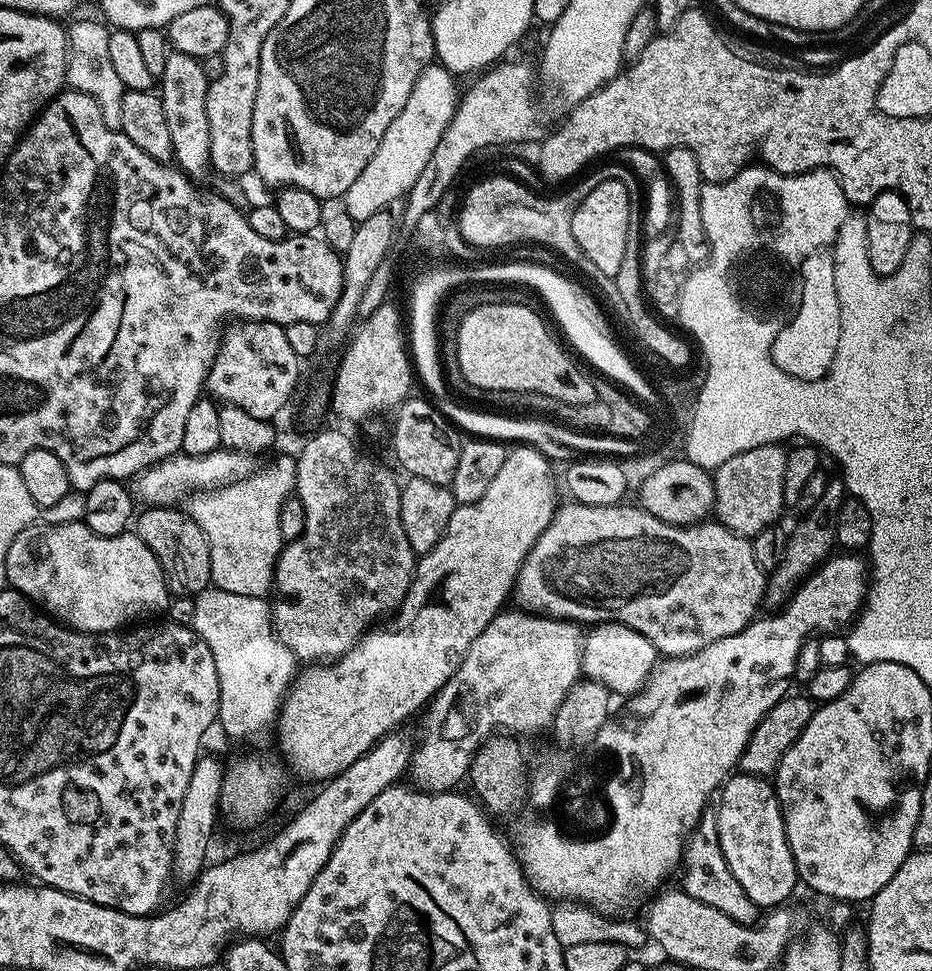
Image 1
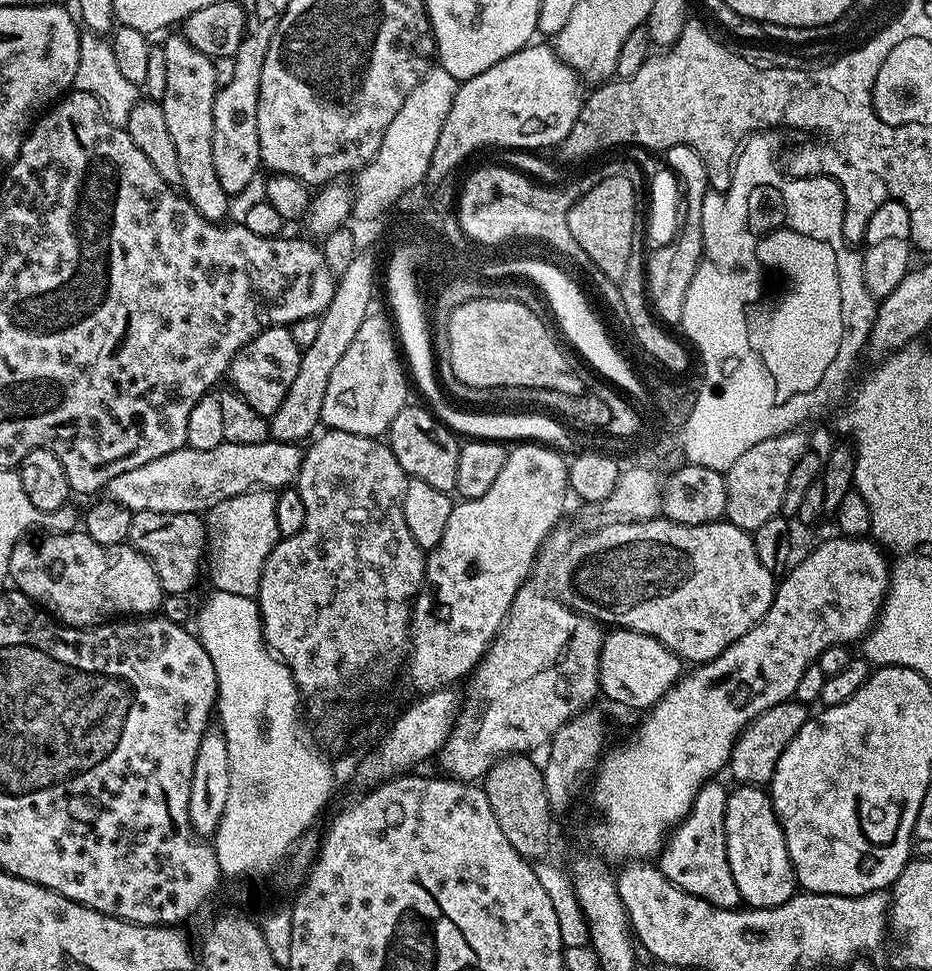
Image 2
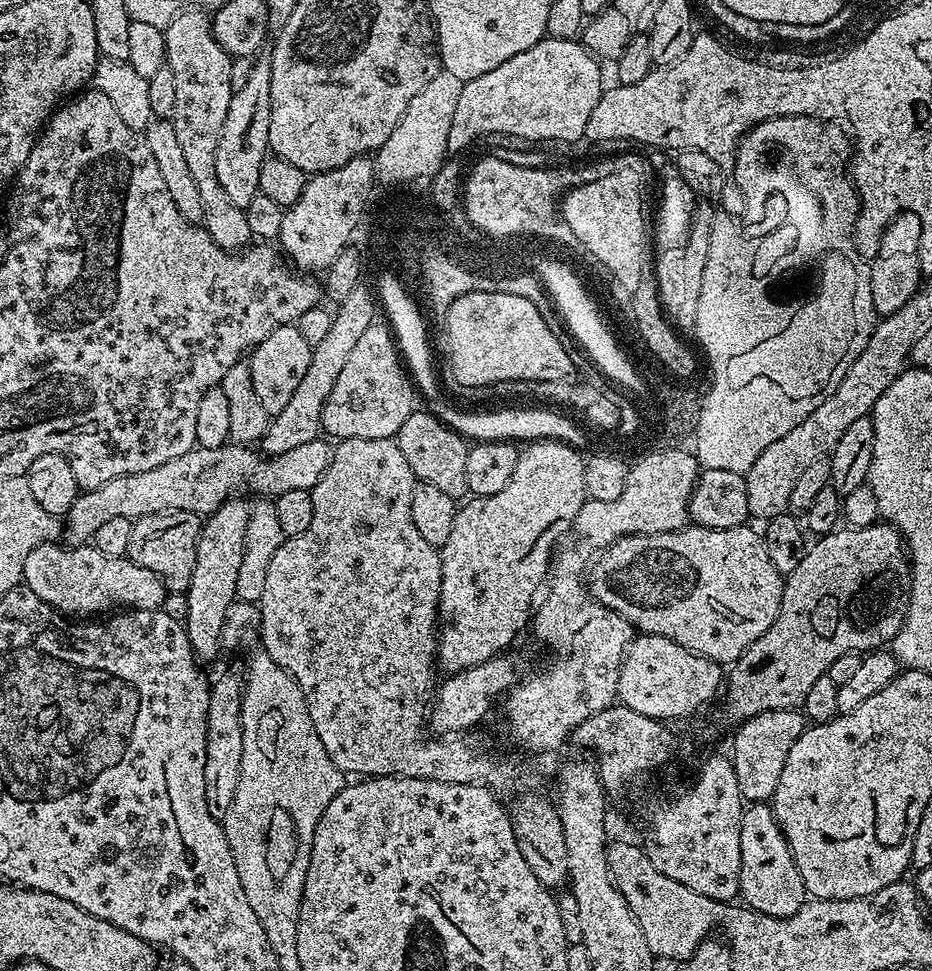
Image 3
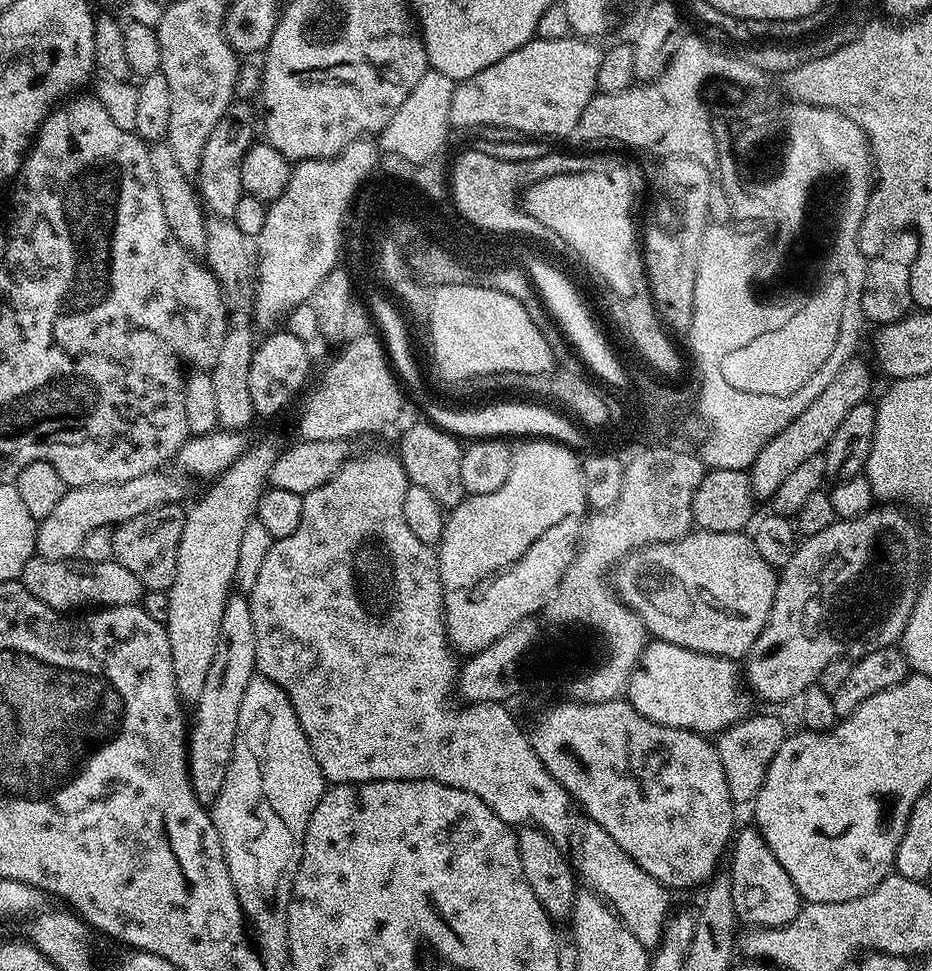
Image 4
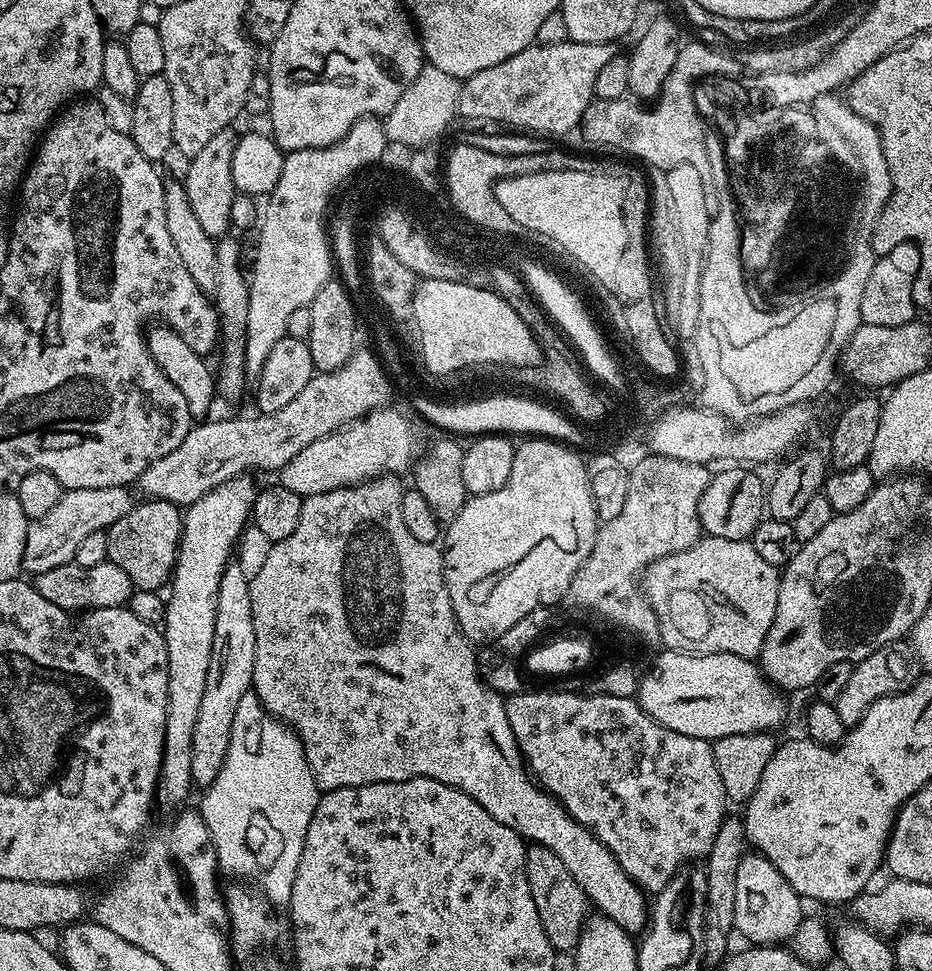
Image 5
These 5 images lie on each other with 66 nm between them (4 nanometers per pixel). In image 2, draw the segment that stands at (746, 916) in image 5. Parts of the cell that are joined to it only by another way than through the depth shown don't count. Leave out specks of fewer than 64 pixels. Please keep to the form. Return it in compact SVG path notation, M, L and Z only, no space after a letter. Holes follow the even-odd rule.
M741 784L733 787L726 802L726 854L730 862L730 870L734 874L734 882L738 882L741 901L750 908L773 908L782 906L791 896L797 895L798 885L796 872L792 869L792 859L786 846L784 831L776 811L772 809L771 795L763 787Z

